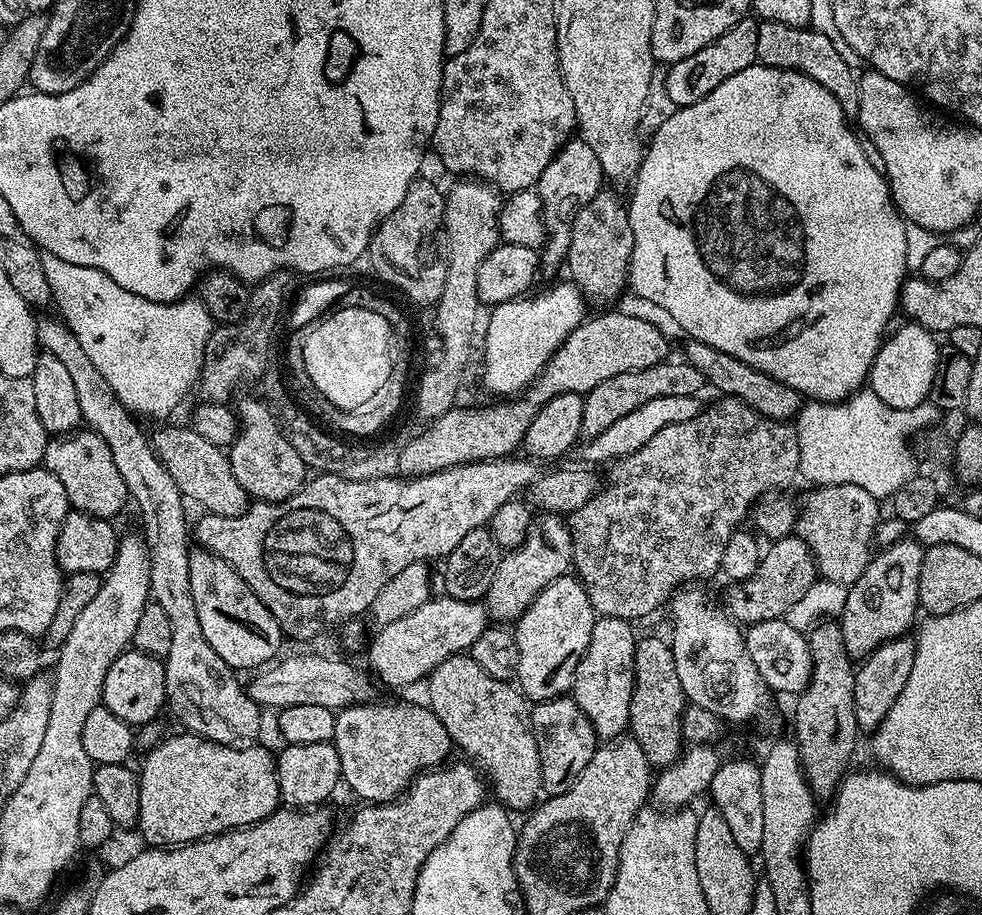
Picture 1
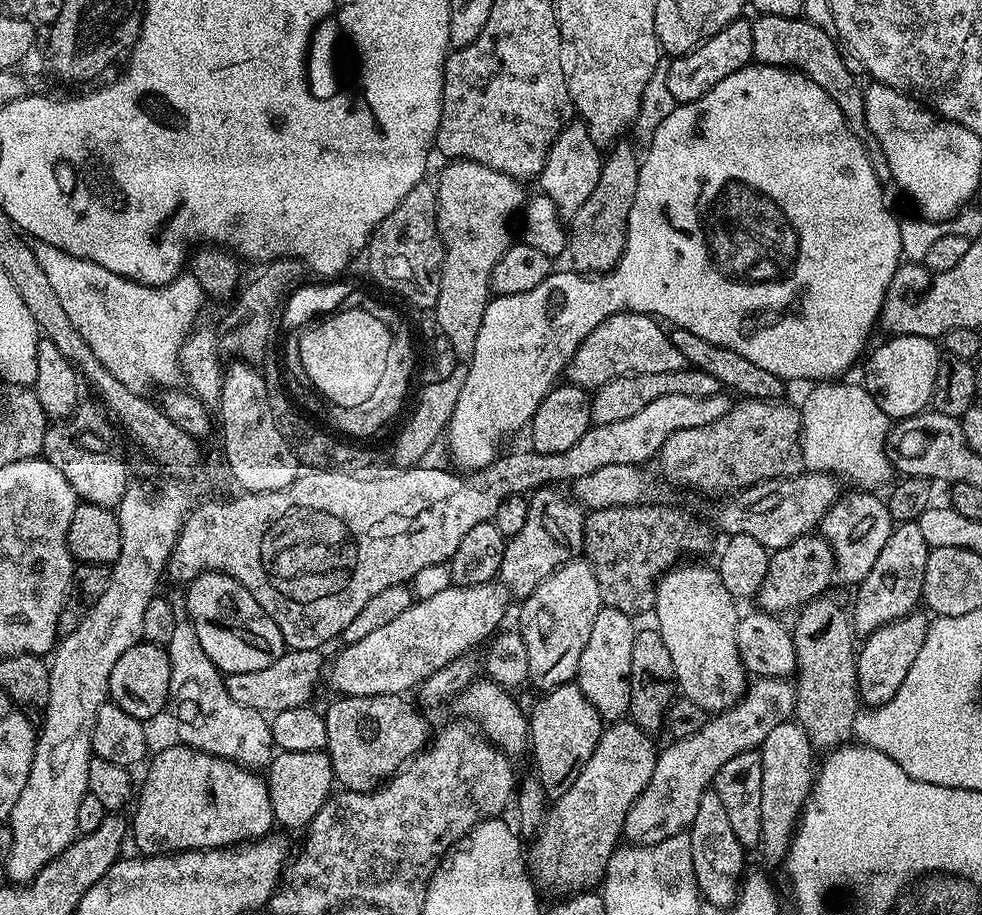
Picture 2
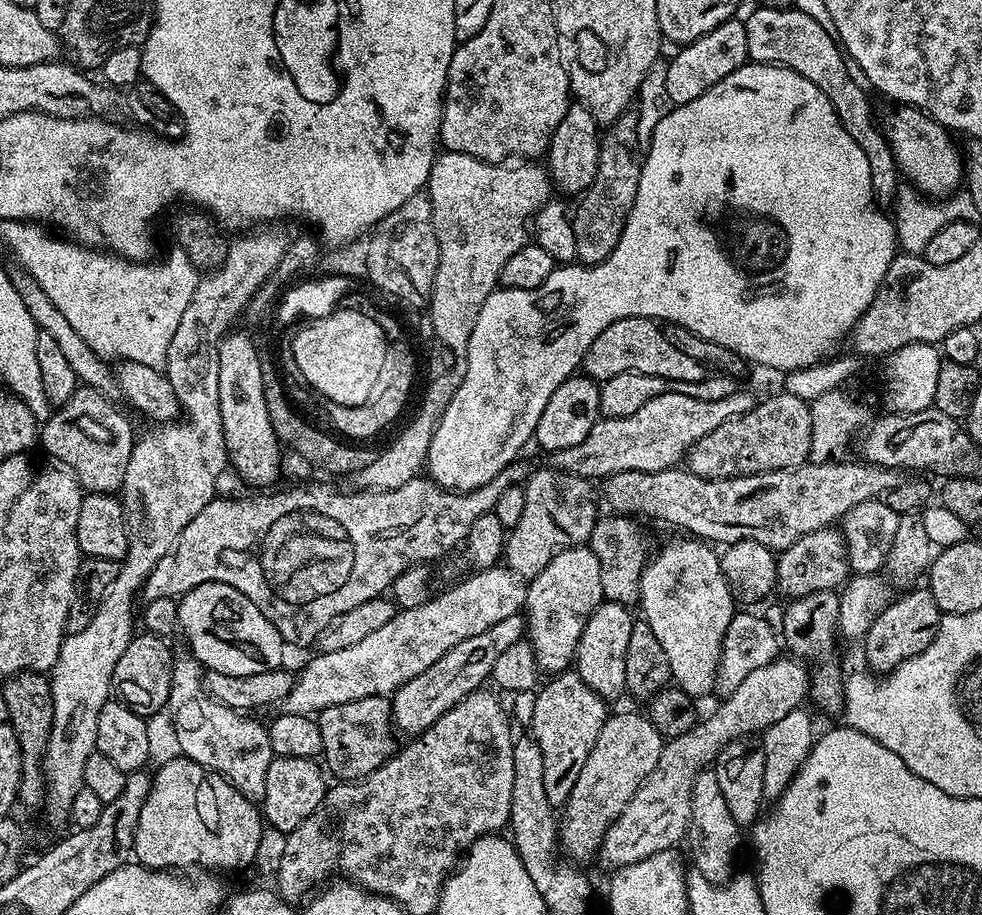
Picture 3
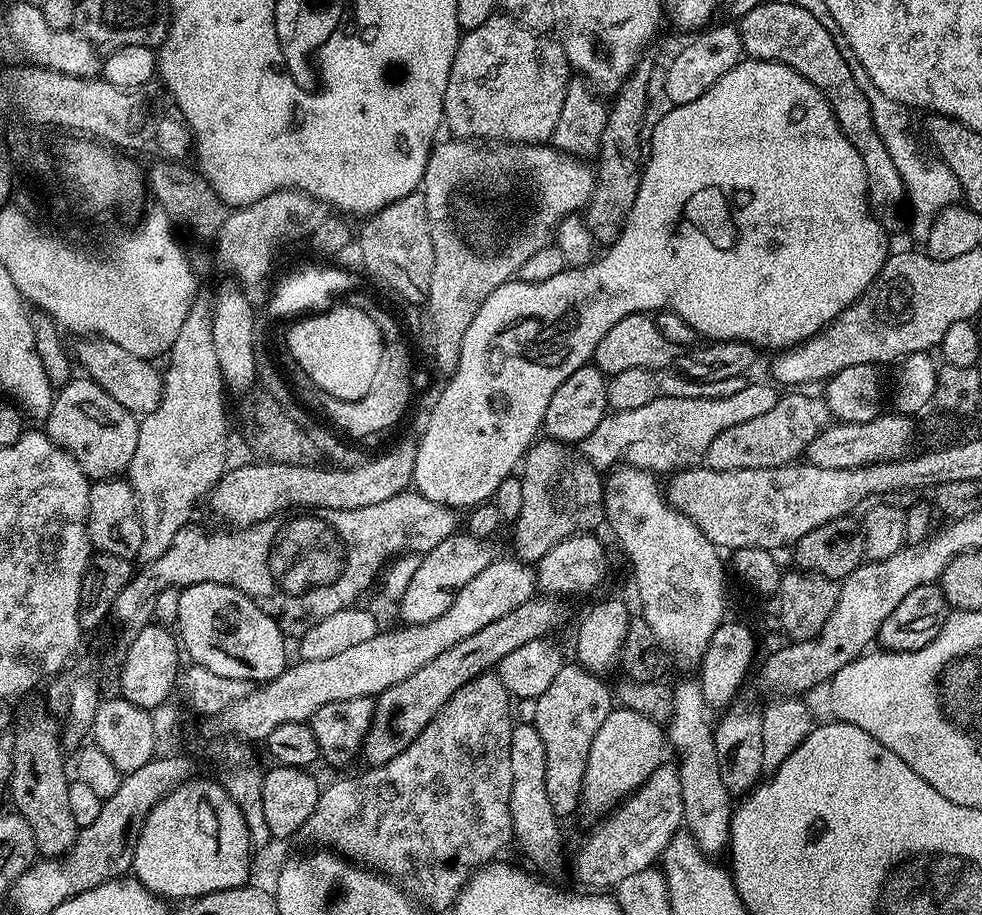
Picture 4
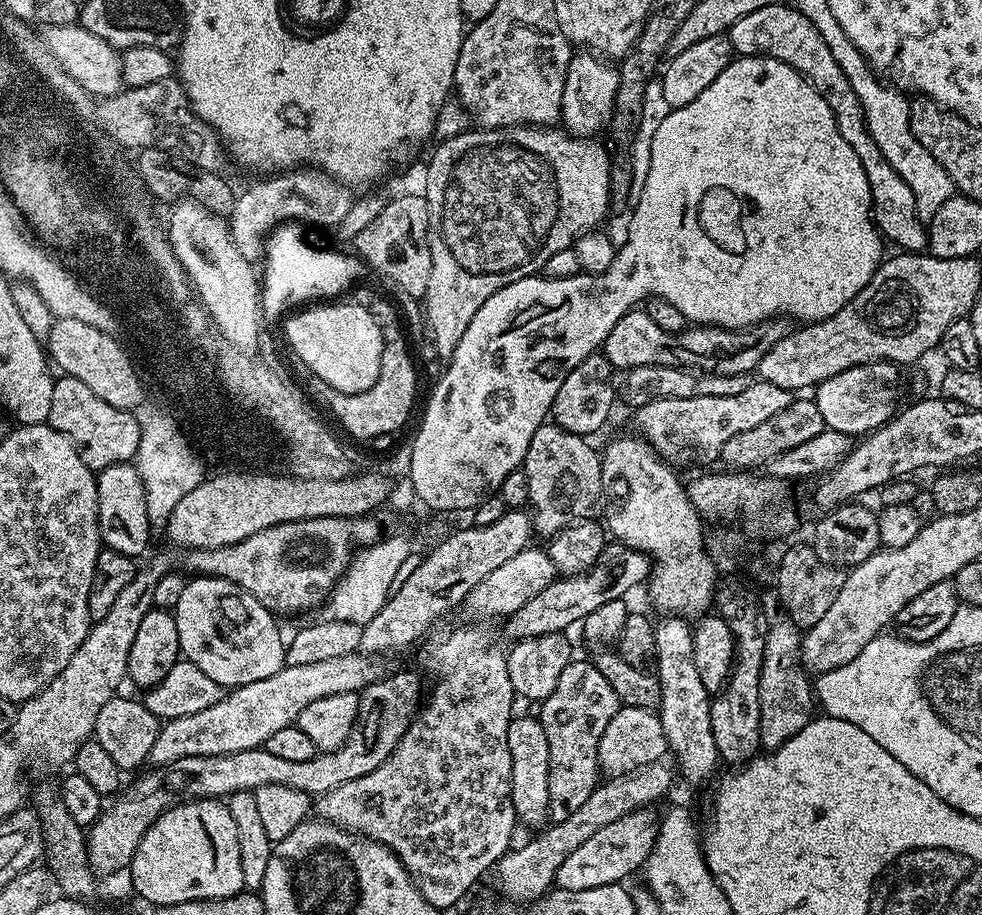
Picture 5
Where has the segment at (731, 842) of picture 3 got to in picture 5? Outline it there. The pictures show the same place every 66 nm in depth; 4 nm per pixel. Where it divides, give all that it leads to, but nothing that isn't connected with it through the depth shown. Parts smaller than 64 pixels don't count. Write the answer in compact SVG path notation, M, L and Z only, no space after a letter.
M676 614L661 620L664 621L661 624L657 623L654 628L656 631L654 672L660 682L658 715L662 722L662 730L666 730L668 752L674 757L675 767L682 780L684 776L688 784L704 784L712 775L713 777L717 775L716 764L718 765L720 760L710 726L712 701L706 686L702 686L698 666L694 666L692 628L689 623Z

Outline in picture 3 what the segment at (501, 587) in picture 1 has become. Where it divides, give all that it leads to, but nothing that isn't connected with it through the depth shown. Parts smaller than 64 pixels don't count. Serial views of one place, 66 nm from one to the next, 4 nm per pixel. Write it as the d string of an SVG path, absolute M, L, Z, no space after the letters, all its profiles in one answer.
M551 466L540 468L529 475L523 485L526 507L522 519L507 533L504 541L503 563L514 574L525 578L538 575L564 548L587 545L598 519L596 504L592 501L593 485L569 472Z

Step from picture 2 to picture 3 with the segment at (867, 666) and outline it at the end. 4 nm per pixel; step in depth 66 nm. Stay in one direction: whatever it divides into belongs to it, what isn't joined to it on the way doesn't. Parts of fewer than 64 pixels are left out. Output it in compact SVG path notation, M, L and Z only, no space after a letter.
M916 586L904 592L889 602L885 608L874 618L870 630L862 637L864 644L864 660L869 664L871 671L876 674L887 674L894 671L899 664L906 662L911 656L922 654L940 629L942 615L938 602L930 594L926 586Z

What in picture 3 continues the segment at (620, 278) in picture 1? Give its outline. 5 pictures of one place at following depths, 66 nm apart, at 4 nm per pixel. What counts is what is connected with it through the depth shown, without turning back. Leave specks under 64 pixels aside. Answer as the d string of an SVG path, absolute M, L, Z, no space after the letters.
M636 110L623 112L613 124L607 125L603 129L600 137L600 149L598 150L598 170L594 174L594 182L579 197L580 205L574 208L572 212L574 242L578 245L576 260L581 265L601 264L618 246L618 238L622 238L622 230L626 226L628 215L638 194L638 178L640 177L642 156L639 151L636 153L636 143L640 140L640 131L642 131L640 114Z

